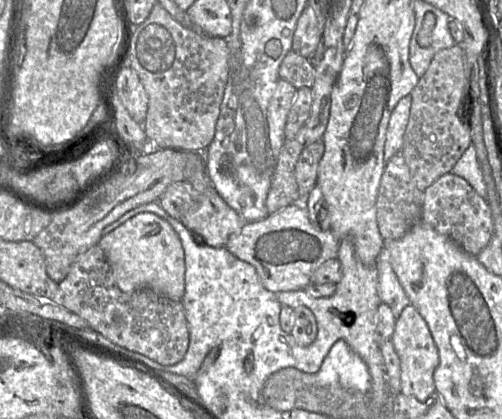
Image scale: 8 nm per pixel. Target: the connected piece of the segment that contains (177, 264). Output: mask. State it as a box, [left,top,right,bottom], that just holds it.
[98,213,185,301]

